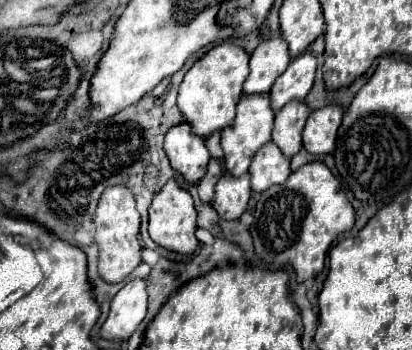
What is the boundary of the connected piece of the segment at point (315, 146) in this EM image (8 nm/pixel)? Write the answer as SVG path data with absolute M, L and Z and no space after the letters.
M326 105L310 113L306 127L304 127L304 149L308 153L332 153L336 147L338 127L342 123L342 107L340 105Z

